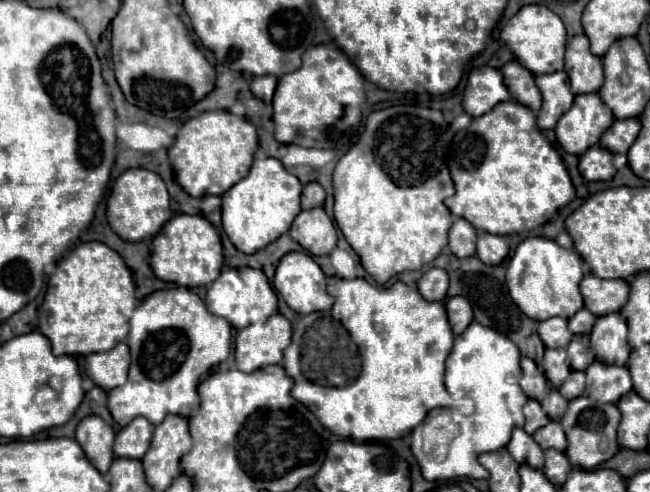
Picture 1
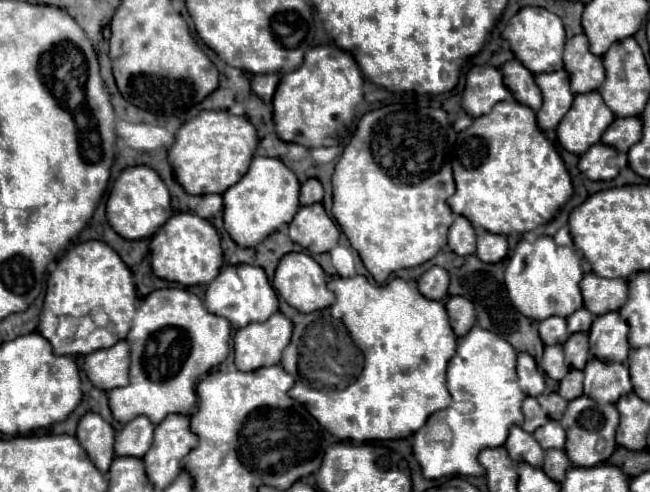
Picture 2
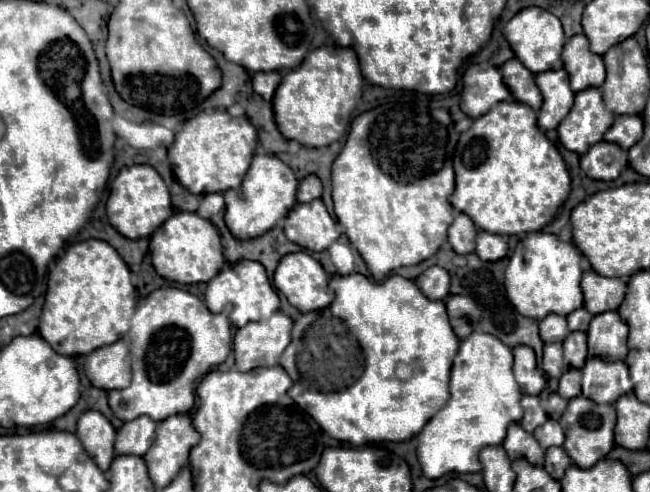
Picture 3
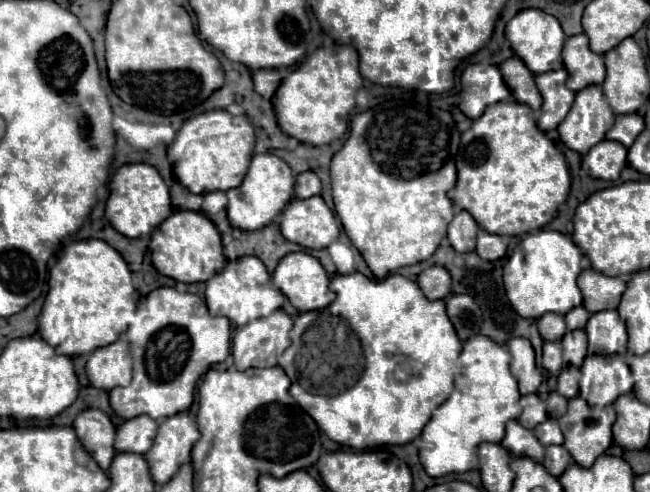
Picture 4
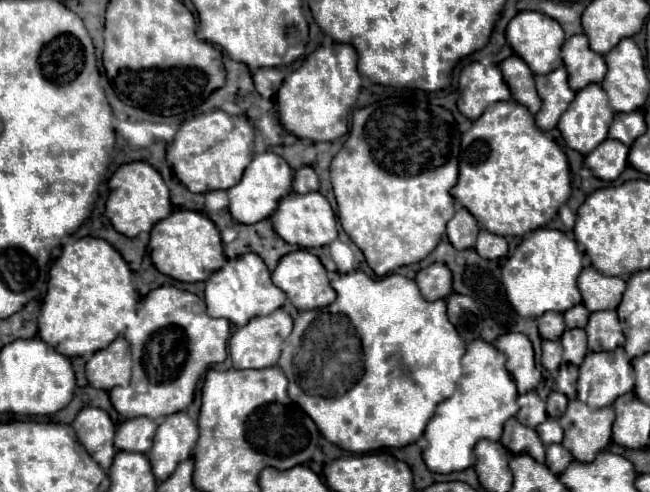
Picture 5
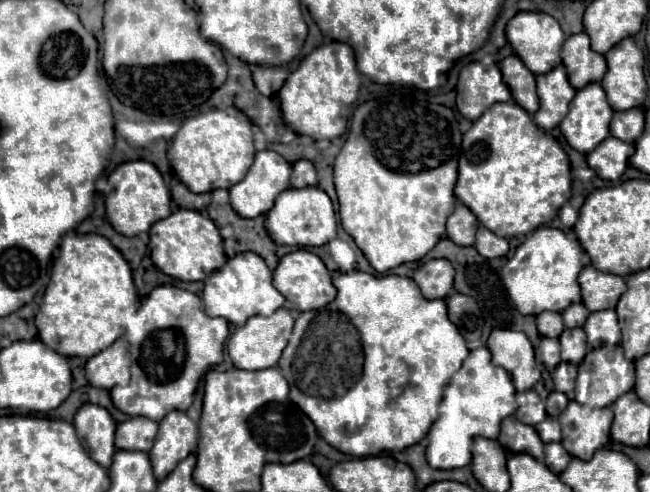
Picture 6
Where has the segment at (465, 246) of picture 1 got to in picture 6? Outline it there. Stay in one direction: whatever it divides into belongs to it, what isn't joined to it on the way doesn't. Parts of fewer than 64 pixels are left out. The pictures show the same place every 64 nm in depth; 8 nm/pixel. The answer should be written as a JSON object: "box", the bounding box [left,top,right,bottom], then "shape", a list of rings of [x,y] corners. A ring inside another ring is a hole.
{"box":[446,204,478,246],"shape":[[[456,204],[454,214],[448,218],[446,222],[446,232],[448,238],[458,244],[458,246],[472,246],[474,244],[474,234],[478,228],[478,220],[476,216],[468,210],[468,206],[464,204]]]}

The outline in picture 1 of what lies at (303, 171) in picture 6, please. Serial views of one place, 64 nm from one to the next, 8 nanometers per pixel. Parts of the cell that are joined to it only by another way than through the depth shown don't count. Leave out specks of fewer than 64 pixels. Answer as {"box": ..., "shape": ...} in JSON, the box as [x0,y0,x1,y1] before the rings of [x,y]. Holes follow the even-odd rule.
{"box":[302,182,326,210],"shape":[[[308,182],[304,186],[304,190],[302,190],[302,208],[308,210],[308,208],[322,206],[324,204],[324,198],[326,198],[324,188],[318,182]]]}

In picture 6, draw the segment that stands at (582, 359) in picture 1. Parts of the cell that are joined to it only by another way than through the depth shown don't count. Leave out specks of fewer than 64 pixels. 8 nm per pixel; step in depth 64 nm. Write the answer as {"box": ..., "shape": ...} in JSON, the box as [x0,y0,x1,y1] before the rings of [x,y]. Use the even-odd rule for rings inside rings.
{"box":[560,328,586,364],"shape":[[[572,328],[572,330],[564,330],[564,334],[560,334],[560,344],[562,344],[562,360],[578,364],[582,362],[584,354],[586,354],[586,334],[582,328]]]}

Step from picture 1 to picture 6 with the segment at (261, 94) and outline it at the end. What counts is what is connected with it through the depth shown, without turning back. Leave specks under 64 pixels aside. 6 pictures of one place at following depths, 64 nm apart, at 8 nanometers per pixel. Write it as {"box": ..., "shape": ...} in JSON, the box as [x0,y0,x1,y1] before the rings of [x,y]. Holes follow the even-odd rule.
{"box":[254,66,290,96],"shape":[[[254,66],[254,84],[264,96],[276,96],[284,86],[290,70],[286,66]]]}

